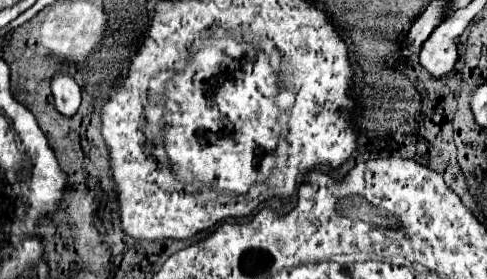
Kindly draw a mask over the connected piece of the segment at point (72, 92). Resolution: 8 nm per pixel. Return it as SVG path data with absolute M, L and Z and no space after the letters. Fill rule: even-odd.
M57 73L51 81L51 89L55 99L55 109L65 117L73 117L81 103L81 89L73 81L73 77Z

